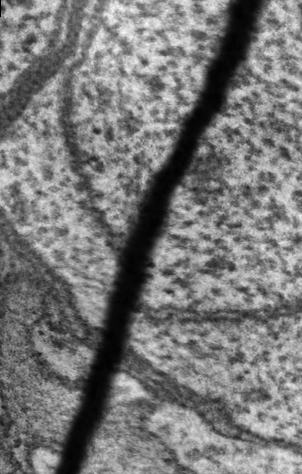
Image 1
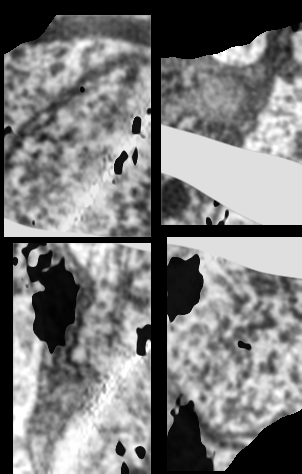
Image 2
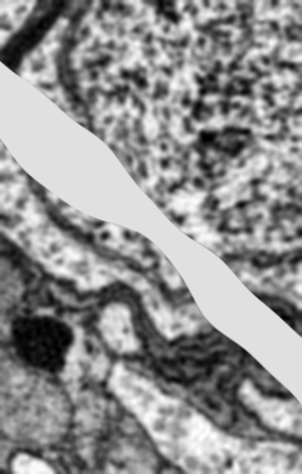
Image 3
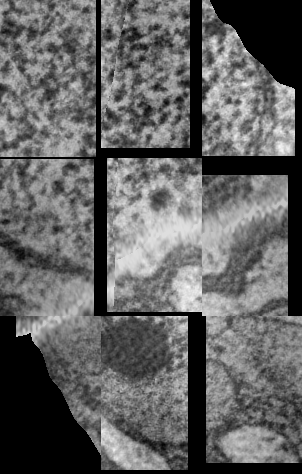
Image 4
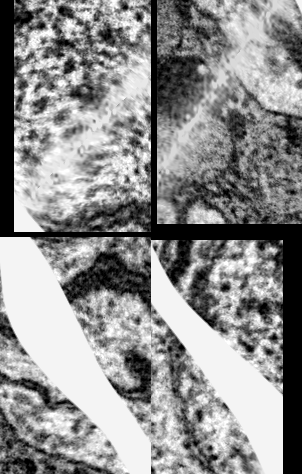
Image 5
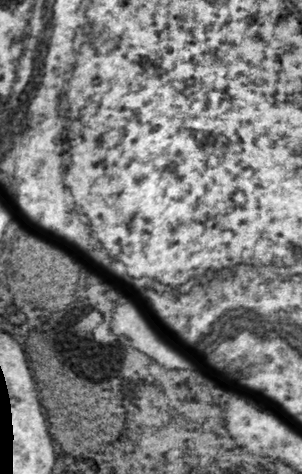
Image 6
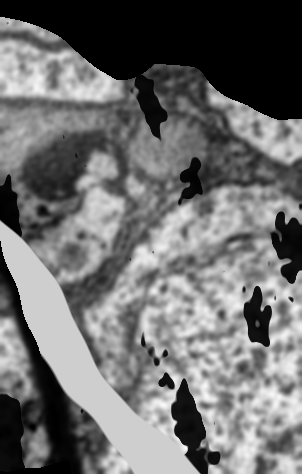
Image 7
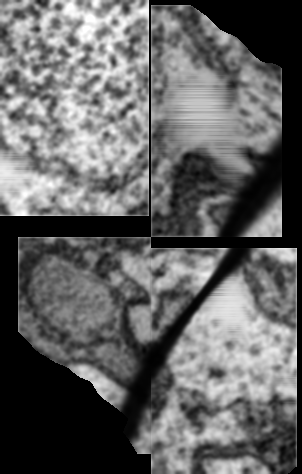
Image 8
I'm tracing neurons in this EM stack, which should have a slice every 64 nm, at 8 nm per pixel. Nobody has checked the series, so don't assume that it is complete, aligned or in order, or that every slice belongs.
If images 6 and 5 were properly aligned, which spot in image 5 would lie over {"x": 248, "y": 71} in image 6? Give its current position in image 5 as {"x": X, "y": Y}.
{"x": 128, "y": 29}

